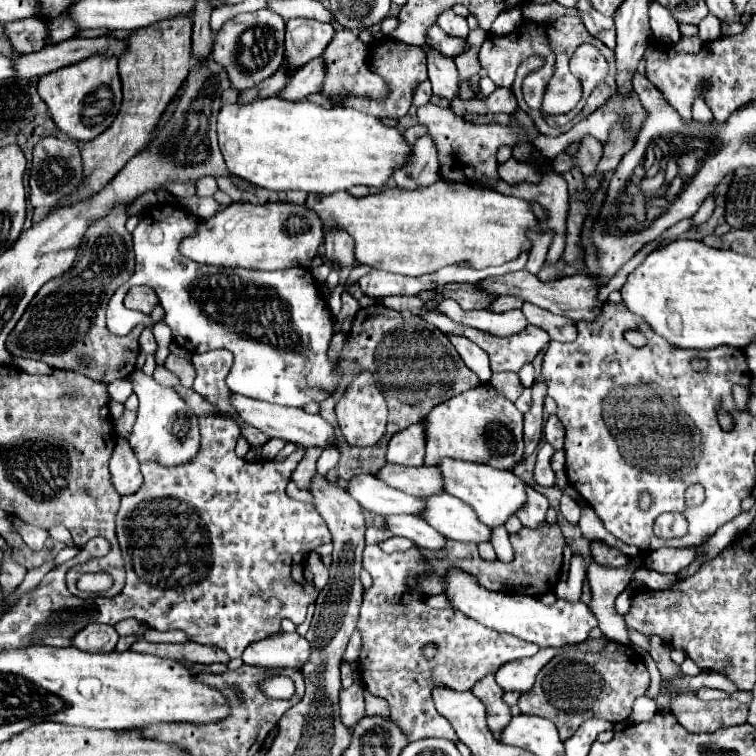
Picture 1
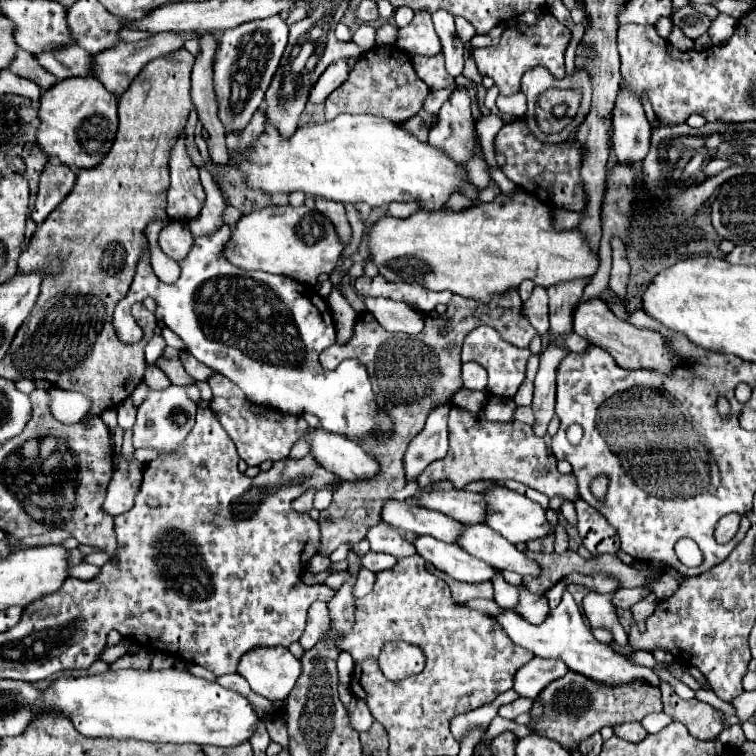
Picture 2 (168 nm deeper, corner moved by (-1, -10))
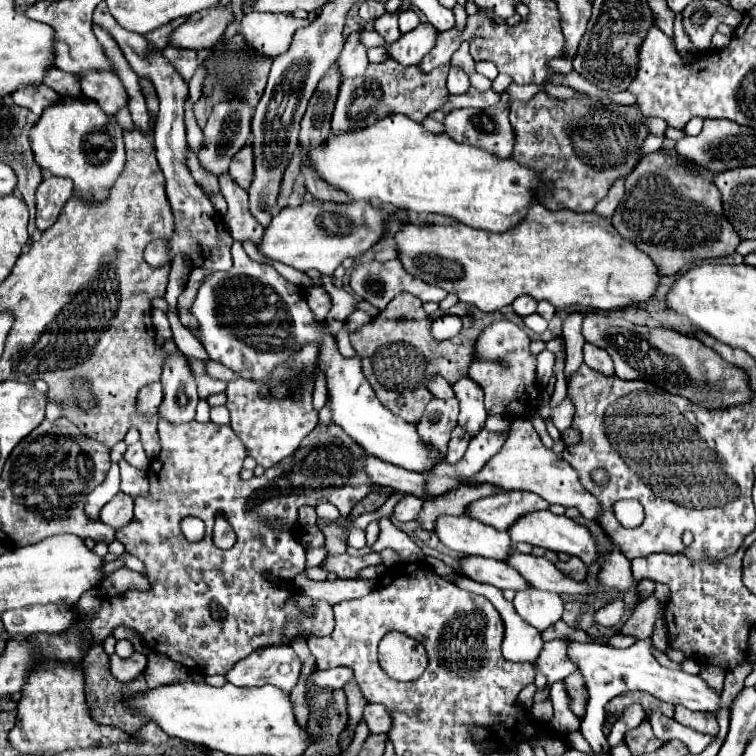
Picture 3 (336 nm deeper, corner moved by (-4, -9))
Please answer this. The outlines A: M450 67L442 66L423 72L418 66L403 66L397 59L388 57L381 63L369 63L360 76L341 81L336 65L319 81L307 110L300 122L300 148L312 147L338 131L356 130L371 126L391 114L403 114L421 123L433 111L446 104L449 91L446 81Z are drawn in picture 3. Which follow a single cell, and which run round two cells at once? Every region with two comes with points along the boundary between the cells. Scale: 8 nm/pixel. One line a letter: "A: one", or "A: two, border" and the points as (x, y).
A: two, border (342, 81), (337, 87), (337, 95), (330, 118), (329, 125), (332, 131)

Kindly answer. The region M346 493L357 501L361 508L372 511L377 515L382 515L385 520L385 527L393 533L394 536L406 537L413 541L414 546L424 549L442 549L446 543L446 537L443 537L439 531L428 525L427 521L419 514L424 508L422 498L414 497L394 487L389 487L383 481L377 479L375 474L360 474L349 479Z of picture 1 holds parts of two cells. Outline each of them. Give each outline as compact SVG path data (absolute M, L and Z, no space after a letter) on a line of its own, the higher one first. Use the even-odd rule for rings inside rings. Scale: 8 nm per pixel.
M360 474L351 477L346 493L364 510L383 517L396 514L418 516L424 508L422 498L389 487L377 479L375 474Z
M396 514L385 516L384 520L384 526L394 536L406 537L418 548L436 550L445 546L446 537L428 525L420 515Z

